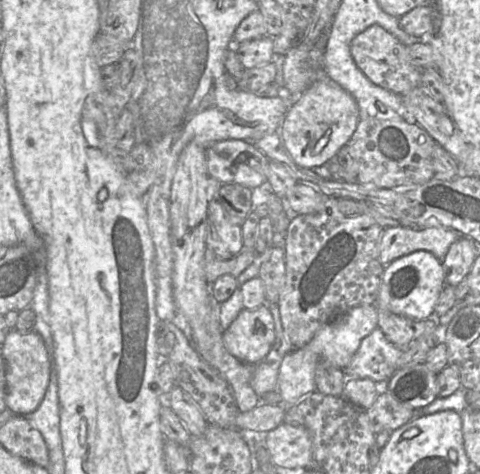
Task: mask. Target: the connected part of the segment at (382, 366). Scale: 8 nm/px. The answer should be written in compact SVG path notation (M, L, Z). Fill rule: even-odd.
M375 328L361 341L344 372L348 378L369 378L383 387L398 370L397 361L403 352Z

